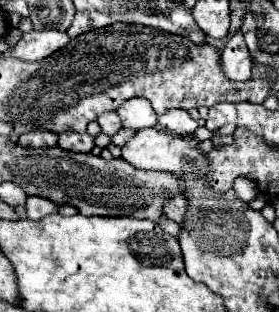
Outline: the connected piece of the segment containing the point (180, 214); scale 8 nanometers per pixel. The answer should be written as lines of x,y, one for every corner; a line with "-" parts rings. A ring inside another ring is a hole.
170,195
170,201
164,205
164,213
168,215
168,219
182,223
184,215
186,215
186,199
184,195

